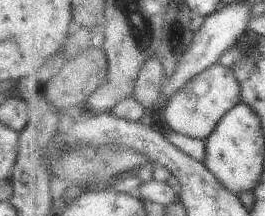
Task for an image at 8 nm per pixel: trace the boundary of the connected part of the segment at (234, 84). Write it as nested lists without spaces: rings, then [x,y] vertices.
[[[221,63],[211,65],[205,72],[192,78],[169,100],[166,108],[167,127],[196,139],[208,138],[222,124],[222,120],[242,103],[242,82],[234,67]]]

